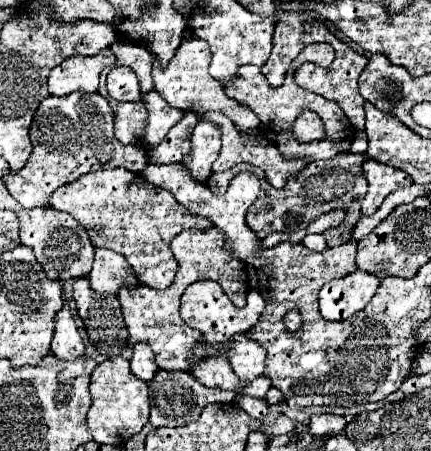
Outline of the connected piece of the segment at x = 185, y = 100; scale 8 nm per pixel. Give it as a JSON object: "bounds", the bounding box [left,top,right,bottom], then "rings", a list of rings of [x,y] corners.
{"bounds":[152,38,260,130],"rings":[[[200,38],[182,40],[182,44],[178,46],[174,58],[168,62],[166,68],[162,68],[158,56],[154,56],[154,62],[152,62],[154,88],[158,88],[158,94],[170,106],[176,106],[180,110],[192,110],[192,112],[224,112],[236,124],[236,128],[240,128],[240,130],[258,128],[260,126],[258,116],[246,104],[240,104],[234,98],[228,98],[224,94],[224,86],[220,86],[220,82],[216,82],[208,74],[208,66],[210,66],[210,48],[208,48],[208,44],[204,40],[200,40]]]}

